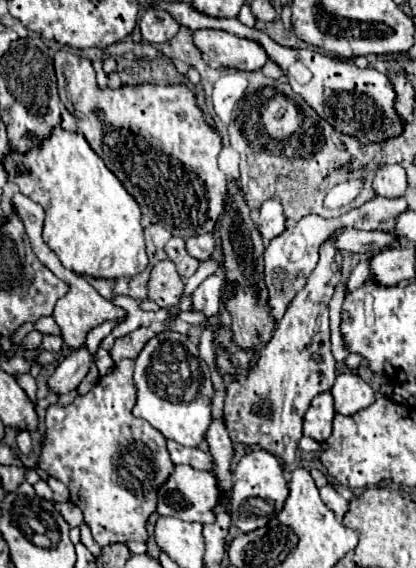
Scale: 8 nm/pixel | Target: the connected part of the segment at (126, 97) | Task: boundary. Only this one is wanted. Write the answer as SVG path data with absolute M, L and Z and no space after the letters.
M57 50L53 56L53 64L55 64L55 76L57 76L57 86L59 86L59 98L65 104L65 108L75 116L77 120L77 128L79 132L87 138L89 146L103 158L103 162L107 164L107 168L111 168L111 172L115 172L115 176L121 180L121 184L127 188L127 192L137 200L137 204L141 206L141 212L145 218L149 218L151 222L161 224L163 228L167 228L173 236L183 236L183 238L191 238L191 236L199 236L199 234L209 234L215 230L215 224L219 220L219 216L223 214L225 208L225 196L227 196L227 176L221 172L219 168L219 152L221 152L221 136L217 134L217 130L209 128L203 120L201 110L195 104L195 96L187 86L153 86L153 84L145 84L145 86L121 86L119 90L99 90L97 82L95 82L95 70L91 66L89 60L71 54L67 50Z

